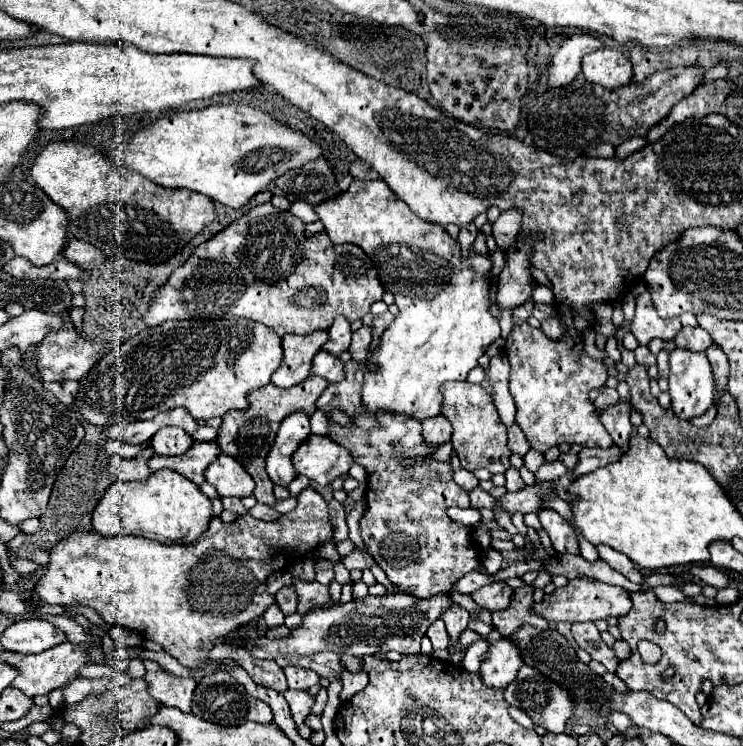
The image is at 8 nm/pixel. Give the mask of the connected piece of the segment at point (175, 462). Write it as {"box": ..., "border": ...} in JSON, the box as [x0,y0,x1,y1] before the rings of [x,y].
{"box":[148,442,220,484],"border":[[[194,442],[190,452],[176,456],[176,458],[166,458],[166,456],[152,456],[148,460],[148,468],[150,472],[156,470],[176,470],[178,474],[186,476],[188,480],[192,480],[194,484],[202,484],[204,482],[204,470],[210,462],[214,462],[214,458],[220,454],[220,448],[216,442]]]}

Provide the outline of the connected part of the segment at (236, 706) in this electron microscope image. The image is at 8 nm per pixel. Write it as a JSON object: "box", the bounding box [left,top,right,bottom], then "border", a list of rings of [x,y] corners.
{"box":[192,670,272,724],"border":[[[216,670],[198,682],[192,698],[192,712],[202,716],[204,720],[214,720],[218,724],[244,724],[246,720],[258,722],[258,724],[272,722],[272,708],[266,702],[252,698],[244,690],[244,686],[238,684],[226,670]]]}

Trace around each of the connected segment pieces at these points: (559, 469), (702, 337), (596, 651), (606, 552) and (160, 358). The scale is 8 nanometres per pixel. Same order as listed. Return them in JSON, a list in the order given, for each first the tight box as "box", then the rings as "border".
[{"box":[535,460,567,482],"border":[[[559,460],[548,463],[546,462],[537,472],[535,472],[536,482],[552,481],[567,472],[567,468]]]},{"box":[674,326,714,352],"border":[[[686,326],[686,328],[682,328],[682,330],[676,334],[674,344],[676,344],[676,348],[682,348],[682,350],[706,352],[706,350],[714,344],[714,340],[712,340],[712,336],[706,334],[700,326],[696,326],[696,328]]]},{"box":[572,622,620,672],"border":[[[594,622],[572,624],[572,636],[578,642],[578,646],[584,648],[592,656],[592,660],[602,662],[608,668],[608,672],[616,672],[616,666],[620,660],[614,656],[614,650],[602,642],[600,632]]]},{"box":[596,546,644,584],"border":[[[598,546],[596,548],[600,558],[604,562],[608,562],[614,570],[618,570],[620,574],[624,574],[628,580],[632,580],[634,584],[642,584],[644,580],[644,574],[634,566],[634,562],[630,558],[626,558],[626,554],[620,554],[620,552],[614,552],[612,548],[606,548],[606,546]]]},{"box":[72,318,282,426],"border":[[[246,318],[232,320],[174,320],[144,334],[130,338],[110,354],[106,354],[82,380],[74,394],[72,410],[80,412],[82,420],[94,426],[128,424],[136,420],[150,420],[158,412],[182,406],[196,420],[224,416],[230,410],[248,406],[246,392],[270,384],[270,376],[282,362],[282,340],[264,324],[254,324]]]}]

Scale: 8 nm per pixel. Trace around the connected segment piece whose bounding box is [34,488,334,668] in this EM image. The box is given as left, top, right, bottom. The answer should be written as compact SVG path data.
M304 488L298 496L298 506L280 516L276 522L262 522L262 520L256 520L248 514L240 516L236 522L230 522L230 524L224 524L222 520L218 518L212 518L208 530L196 540L196 544L160 544L156 540L148 540L148 538L142 538L142 536L102 536L98 532L74 532L72 536L68 536L66 540L54 544L54 548L50 550L50 564L48 564L48 574L40 580L40 586L36 586L36 594L40 598L40 602L44 604L60 604L60 606L70 606L70 604L80 604L80 606L88 606L88 608L94 608L108 624L116 624L116 626L122 626L122 628L128 628L128 630L134 630L138 632L142 638L148 638L148 640L154 640L158 644L164 646L164 650L168 654L172 654L182 666L196 666L200 664L206 654L212 650L212 642L218 640L218 638L228 638L234 630L242 628L244 624L248 624L250 620L254 618L260 618L264 614L264 610L274 604L274 596L270 596L266 592L266 578L276 570L276 564L278 564L278 570L286 569L287 563L291 565L295 561L294 556L304 556L308 550L312 552L316 546L332 540L332 534L334 534L334 528L330 524L330 516L328 516L328 504L326 500L314 490L314 488Z

